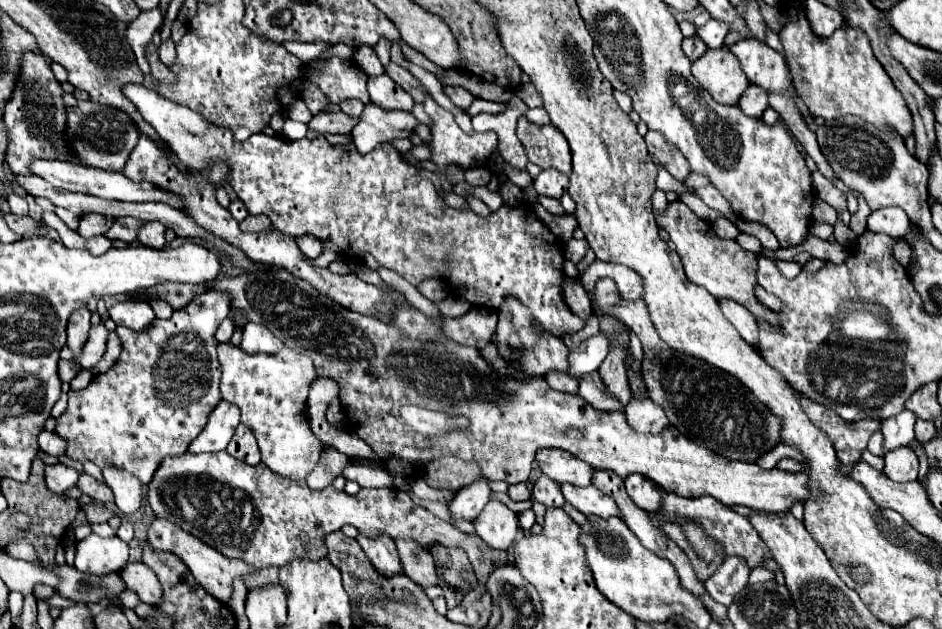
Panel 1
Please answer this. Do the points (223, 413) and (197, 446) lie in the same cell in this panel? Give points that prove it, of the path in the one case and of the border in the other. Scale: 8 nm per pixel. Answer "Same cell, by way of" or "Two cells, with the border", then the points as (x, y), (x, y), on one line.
Same cell, by way of (212, 432)

